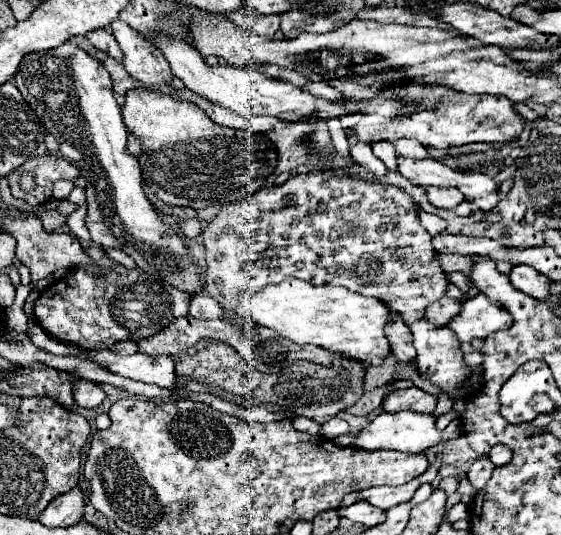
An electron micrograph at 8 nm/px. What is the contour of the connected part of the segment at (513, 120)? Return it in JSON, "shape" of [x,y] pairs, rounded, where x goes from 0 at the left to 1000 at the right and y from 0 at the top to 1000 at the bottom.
{"shape":[[[722,155],[704,163],[704,181],[715,181],[729,189],[743,189],[750,204],[729,219],[708,219],[693,230],[672,234],[672,237],[636,237],[633,249],[643,264],[668,264],[686,260],[704,267],[715,256],[750,260],[754,275],[775,275],[775,279],[800,279],[829,267],[911,267],[925,260],[925,252],[936,241],[936,222],[925,219],[925,211],[914,204],[914,193],[904,181],[872,181],[872,178],[829,178],[815,174],[797,163],[783,159],[743,159],[743,155]]]}

